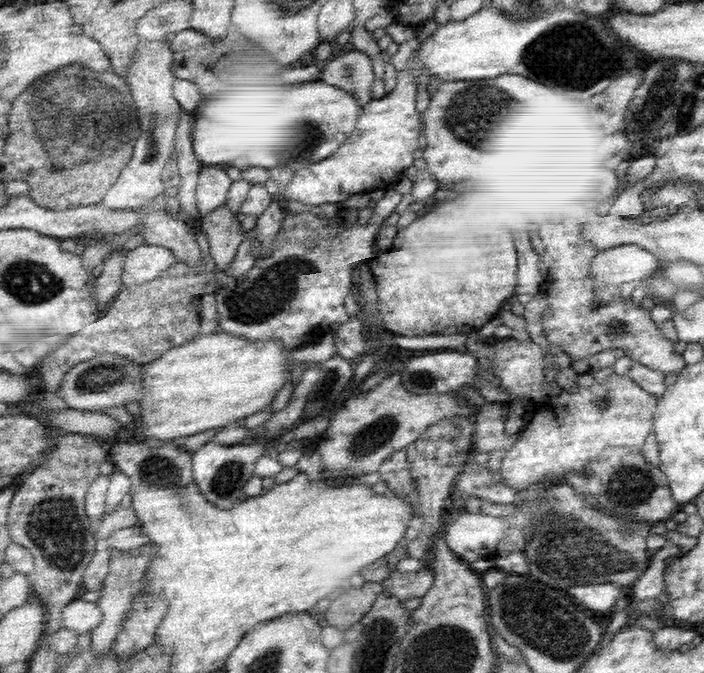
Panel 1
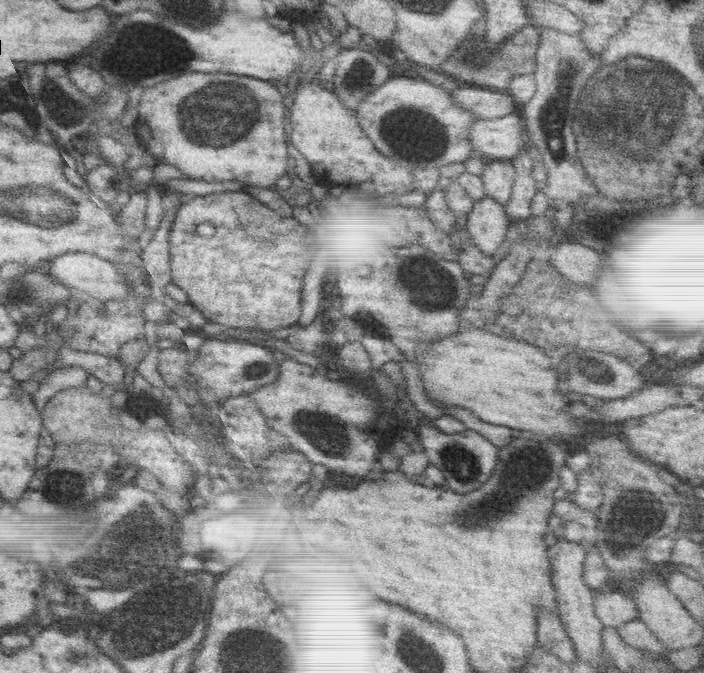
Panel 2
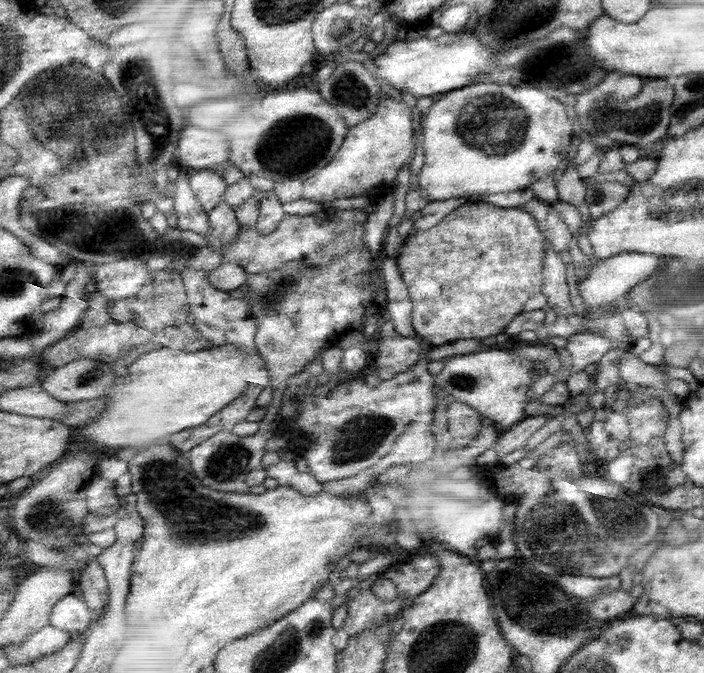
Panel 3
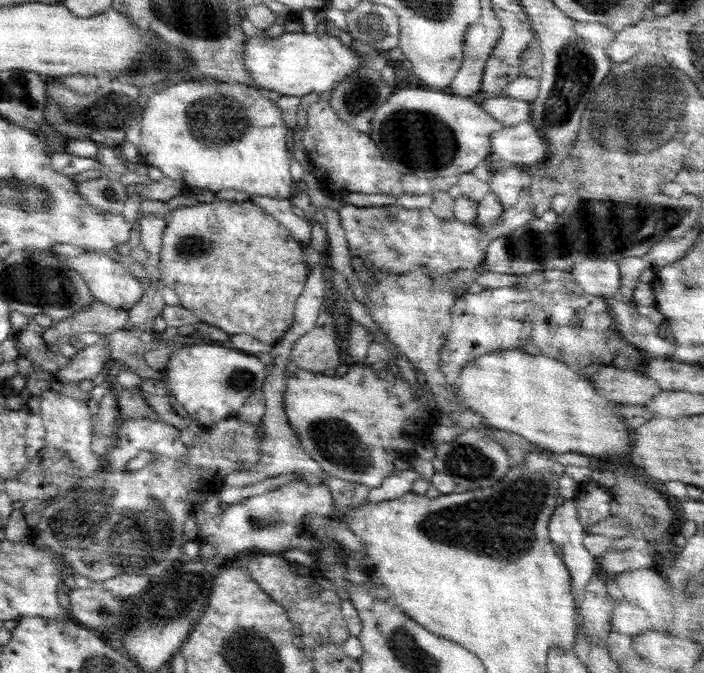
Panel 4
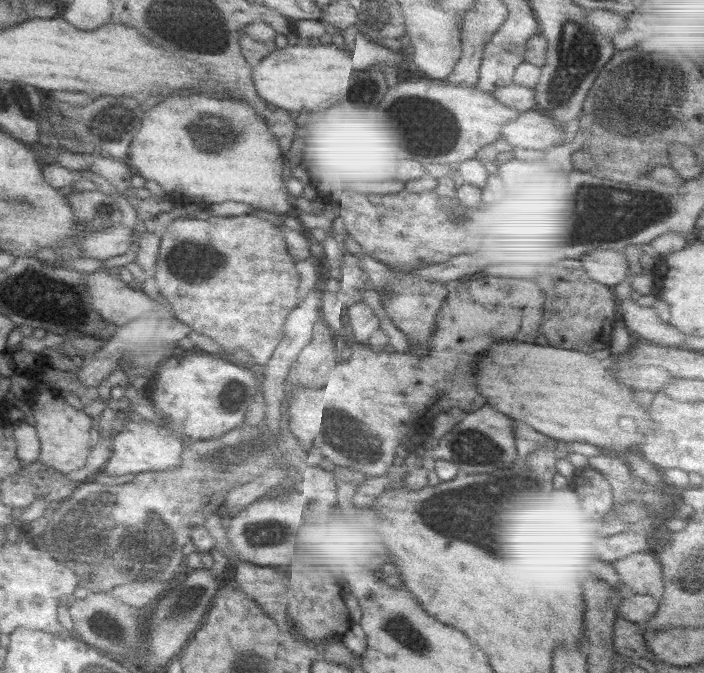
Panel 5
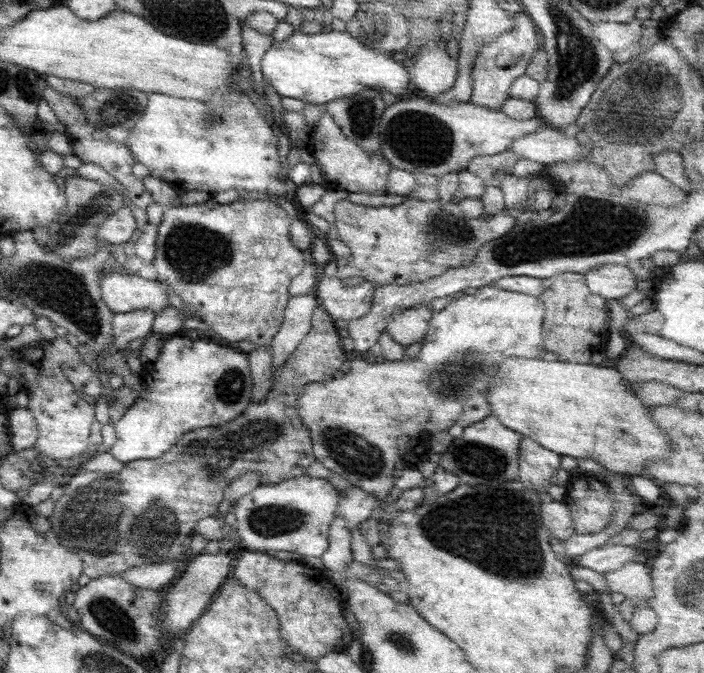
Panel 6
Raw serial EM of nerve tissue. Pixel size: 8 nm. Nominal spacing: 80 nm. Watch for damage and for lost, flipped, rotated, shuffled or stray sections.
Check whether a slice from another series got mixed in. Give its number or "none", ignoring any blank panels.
none

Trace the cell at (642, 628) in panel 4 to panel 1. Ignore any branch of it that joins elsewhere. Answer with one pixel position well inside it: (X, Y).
(81, 618)

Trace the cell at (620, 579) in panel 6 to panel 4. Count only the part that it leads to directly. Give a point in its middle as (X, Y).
(649, 590)

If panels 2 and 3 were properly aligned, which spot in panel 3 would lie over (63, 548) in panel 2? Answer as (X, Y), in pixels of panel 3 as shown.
(636, 537)

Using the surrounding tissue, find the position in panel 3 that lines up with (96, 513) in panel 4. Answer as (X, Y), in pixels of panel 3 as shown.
(598, 509)

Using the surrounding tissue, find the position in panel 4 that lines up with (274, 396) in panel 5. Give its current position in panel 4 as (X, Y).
(276, 383)

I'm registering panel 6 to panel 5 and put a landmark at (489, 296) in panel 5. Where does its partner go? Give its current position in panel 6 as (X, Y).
(487, 309)

